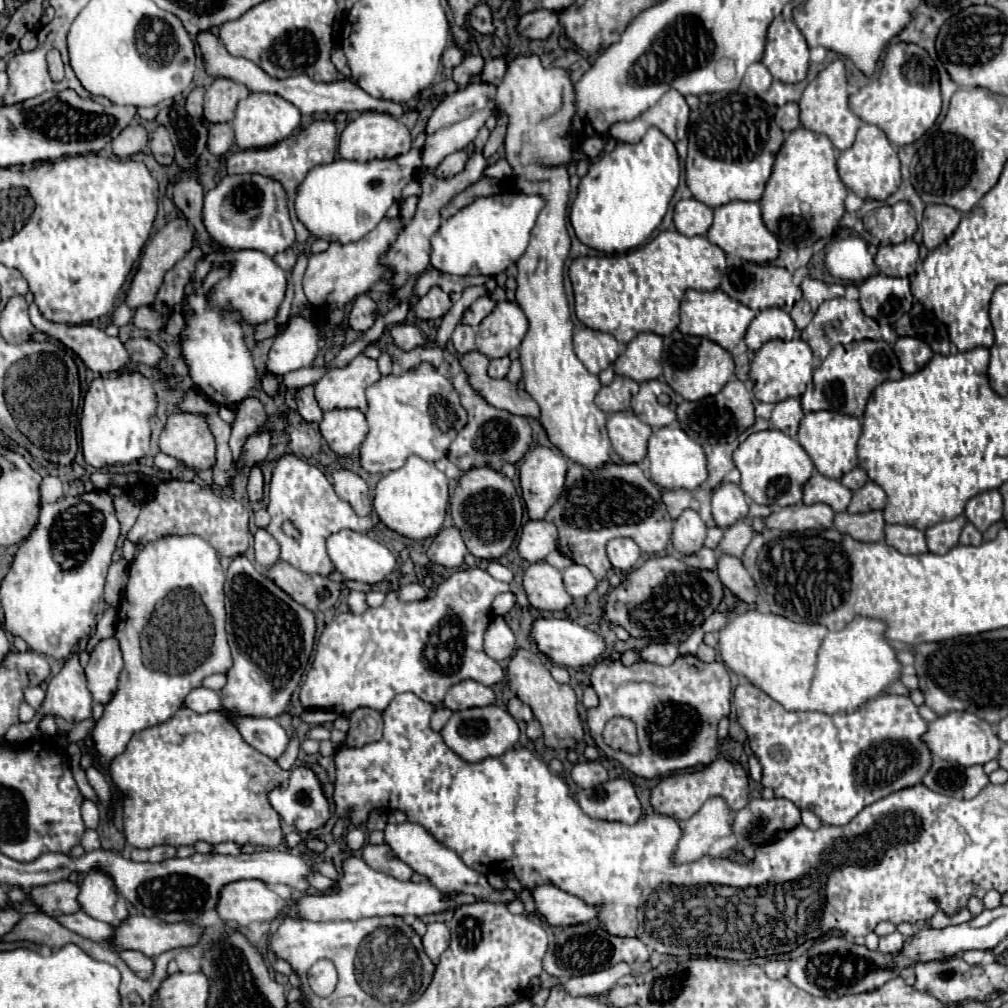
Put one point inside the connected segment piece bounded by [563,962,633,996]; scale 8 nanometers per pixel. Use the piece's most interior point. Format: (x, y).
(599, 983)

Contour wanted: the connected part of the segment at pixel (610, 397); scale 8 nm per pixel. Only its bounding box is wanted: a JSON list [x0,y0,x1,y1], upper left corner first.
[595,376,633,414]

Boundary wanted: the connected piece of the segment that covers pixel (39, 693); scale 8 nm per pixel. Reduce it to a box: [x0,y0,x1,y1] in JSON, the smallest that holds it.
[23,686,45,710]

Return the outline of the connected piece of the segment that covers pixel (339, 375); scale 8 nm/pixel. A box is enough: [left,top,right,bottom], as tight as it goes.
[315,354,381,412]

